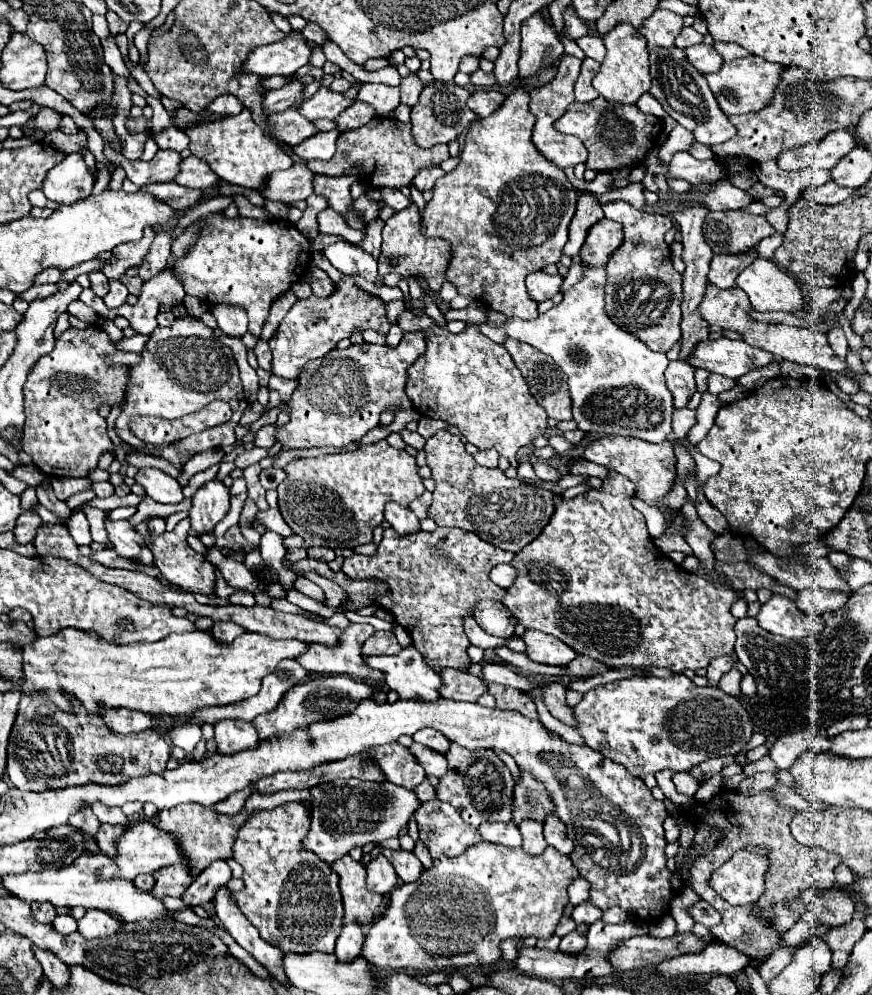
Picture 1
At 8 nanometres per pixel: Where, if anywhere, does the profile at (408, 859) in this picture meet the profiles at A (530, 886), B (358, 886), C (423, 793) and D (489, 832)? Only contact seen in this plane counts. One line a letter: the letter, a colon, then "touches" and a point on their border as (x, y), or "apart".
A: touches (417, 879)
B: apart
C: apart
D: apart

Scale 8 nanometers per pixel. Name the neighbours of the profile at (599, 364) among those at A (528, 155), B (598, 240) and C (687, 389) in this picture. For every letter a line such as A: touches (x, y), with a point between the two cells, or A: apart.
A: touches (523, 319)
B: touches (595, 265)
C: touches (668, 386)

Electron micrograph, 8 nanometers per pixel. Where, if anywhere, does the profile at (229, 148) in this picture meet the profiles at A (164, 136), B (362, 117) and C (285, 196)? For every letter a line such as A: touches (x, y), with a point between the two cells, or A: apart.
A: touches (188, 137)
B: apart
C: touches (273, 173)

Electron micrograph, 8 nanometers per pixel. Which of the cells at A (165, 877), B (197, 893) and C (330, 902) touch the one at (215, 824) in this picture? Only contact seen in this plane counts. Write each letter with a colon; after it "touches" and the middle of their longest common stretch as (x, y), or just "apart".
A: touches (188, 872)
B: touches (208, 867)
C: touches (237, 834)

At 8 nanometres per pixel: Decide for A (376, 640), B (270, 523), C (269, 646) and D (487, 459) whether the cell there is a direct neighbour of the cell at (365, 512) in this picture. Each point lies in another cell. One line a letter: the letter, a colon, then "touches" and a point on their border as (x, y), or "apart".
A: apart
B: touches (284, 520)
C: apart
D: apart

